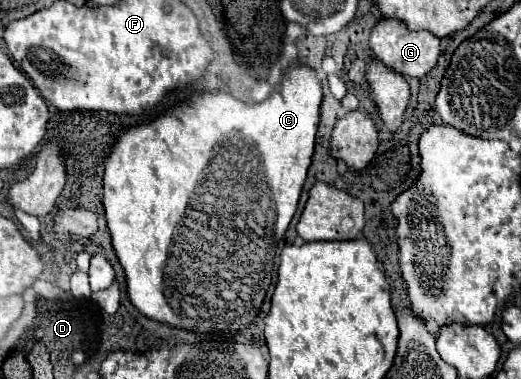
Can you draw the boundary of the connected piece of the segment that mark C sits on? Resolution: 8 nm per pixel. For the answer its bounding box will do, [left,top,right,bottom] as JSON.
[103,64,323,332]

